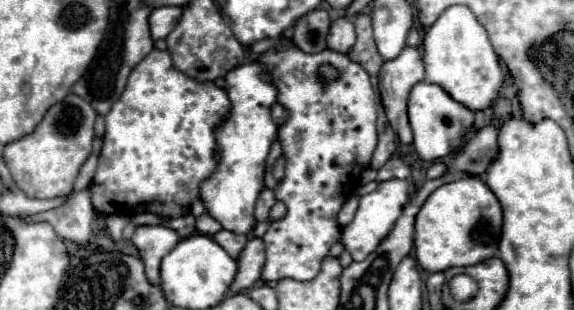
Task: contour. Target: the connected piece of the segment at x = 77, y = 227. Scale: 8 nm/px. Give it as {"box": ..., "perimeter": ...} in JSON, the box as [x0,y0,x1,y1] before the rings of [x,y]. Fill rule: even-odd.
{"box":[29,190,97,244],"perimeter":[[[73,190],[69,200],[63,202],[61,206],[47,212],[39,212],[37,216],[29,216],[29,220],[49,222],[61,238],[71,240],[75,244],[89,242],[95,218],[97,214],[93,210],[89,190]]]}

